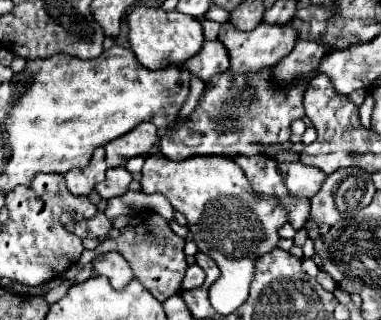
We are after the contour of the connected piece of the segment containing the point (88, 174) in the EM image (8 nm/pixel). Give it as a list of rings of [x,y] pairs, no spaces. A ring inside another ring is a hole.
[[[97,147],[91,163],[85,169],[71,169],[65,173],[67,189],[73,195],[89,195],[93,187],[105,179],[105,169],[105,151],[103,147]]]

